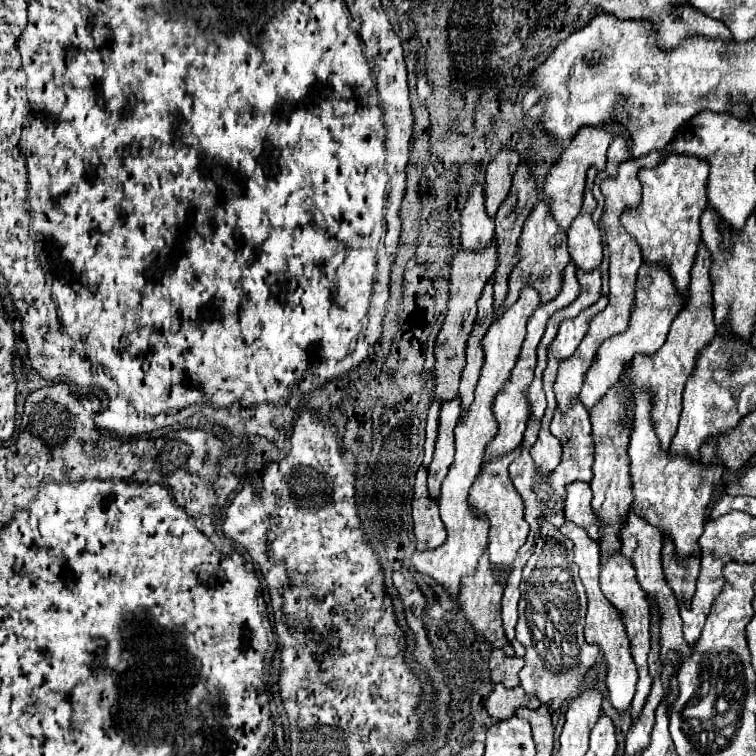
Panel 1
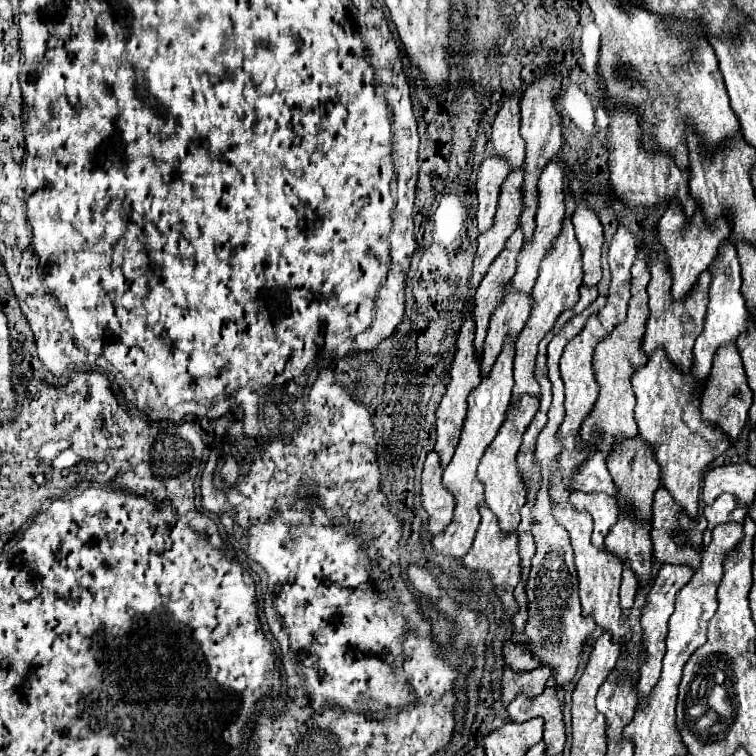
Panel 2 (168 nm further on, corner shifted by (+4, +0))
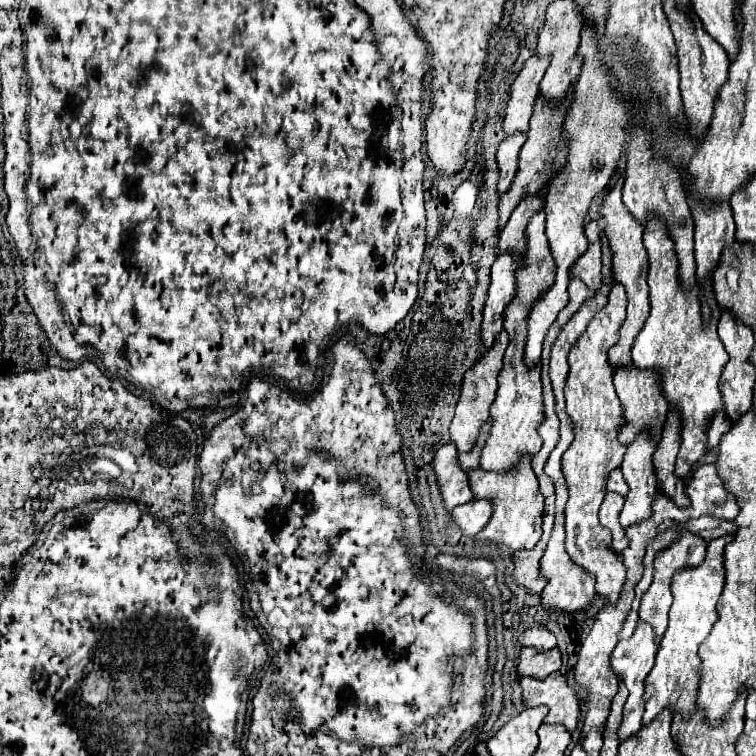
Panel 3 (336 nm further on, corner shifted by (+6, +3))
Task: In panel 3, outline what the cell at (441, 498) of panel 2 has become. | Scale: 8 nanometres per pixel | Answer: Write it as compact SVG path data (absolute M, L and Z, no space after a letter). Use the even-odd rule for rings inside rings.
M454 444L440 446L434 456L434 472L444 496L444 504L452 510L458 504L466 504L474 498L468 482L468 474L458 462L458 450Z

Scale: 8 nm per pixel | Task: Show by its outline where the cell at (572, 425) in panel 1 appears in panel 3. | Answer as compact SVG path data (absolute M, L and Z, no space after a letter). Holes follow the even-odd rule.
M620 470L610 472L610 476L608 476L608 490L618 492L620 496L628 494L628 484L626 484L626 480L624 480L624 476L622 476Z

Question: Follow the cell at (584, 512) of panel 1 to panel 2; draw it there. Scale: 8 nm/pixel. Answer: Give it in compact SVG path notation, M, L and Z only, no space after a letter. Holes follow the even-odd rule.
M572 491L568 501L576 511L588 511L592 515L592 519L594 519L592 545L600 547L600 543L604 541L604 535L608 535L612 525L618 521L616 499L610 495L600 495L600 493Z

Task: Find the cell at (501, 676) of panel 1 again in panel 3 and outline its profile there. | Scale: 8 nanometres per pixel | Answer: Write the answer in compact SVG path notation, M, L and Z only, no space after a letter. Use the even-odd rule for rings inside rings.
M528 628L518 636L518 644L534 648L554 648L556 636L546 628Z

